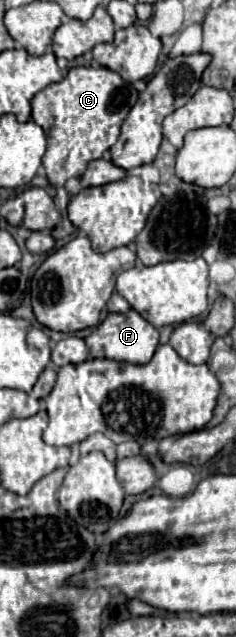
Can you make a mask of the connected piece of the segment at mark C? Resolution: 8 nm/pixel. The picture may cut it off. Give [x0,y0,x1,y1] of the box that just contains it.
[31,67,135,187]

